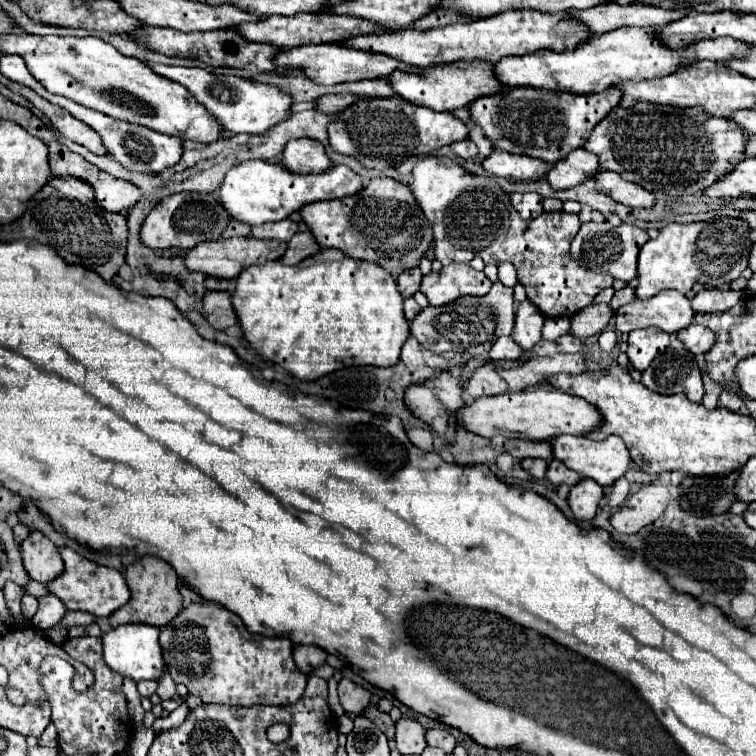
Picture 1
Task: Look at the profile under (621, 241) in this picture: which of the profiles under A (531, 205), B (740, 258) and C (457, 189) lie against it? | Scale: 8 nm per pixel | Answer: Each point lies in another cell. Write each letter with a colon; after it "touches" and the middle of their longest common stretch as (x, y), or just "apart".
A: apart
B: touches (637, 258)
C: touches (580, 264)

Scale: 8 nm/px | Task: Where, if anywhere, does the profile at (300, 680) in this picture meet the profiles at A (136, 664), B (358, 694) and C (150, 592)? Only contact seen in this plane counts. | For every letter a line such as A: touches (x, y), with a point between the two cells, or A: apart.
A: touches (162, 650)
B: apart
C: touches (171, 619)

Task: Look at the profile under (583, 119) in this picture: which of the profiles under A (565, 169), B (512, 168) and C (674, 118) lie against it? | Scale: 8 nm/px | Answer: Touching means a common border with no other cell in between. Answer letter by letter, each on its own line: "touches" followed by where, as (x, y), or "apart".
A: touches (568, 154)
B: touches (525, 155)
C: touches (598, 123)

